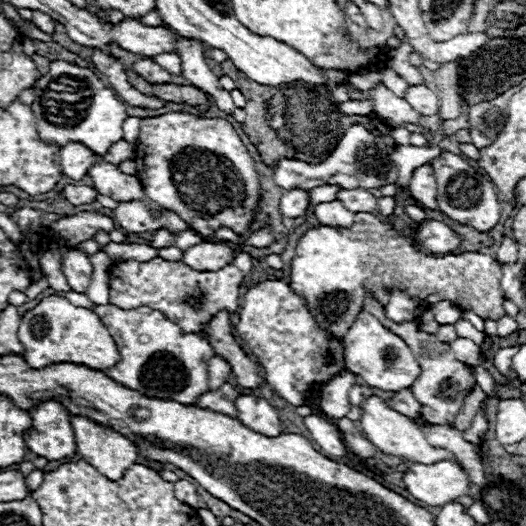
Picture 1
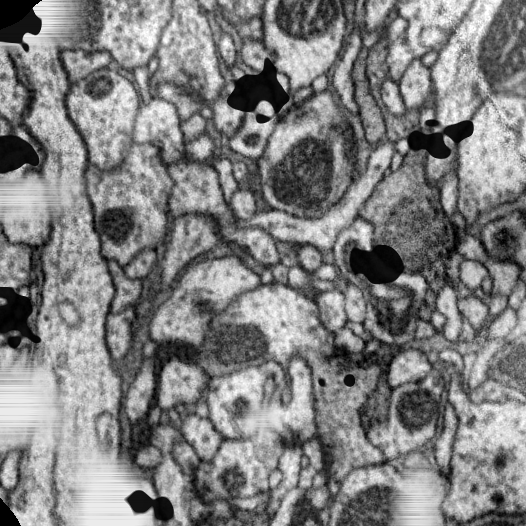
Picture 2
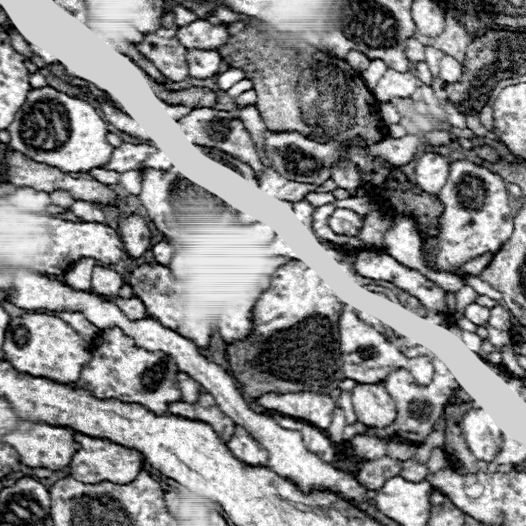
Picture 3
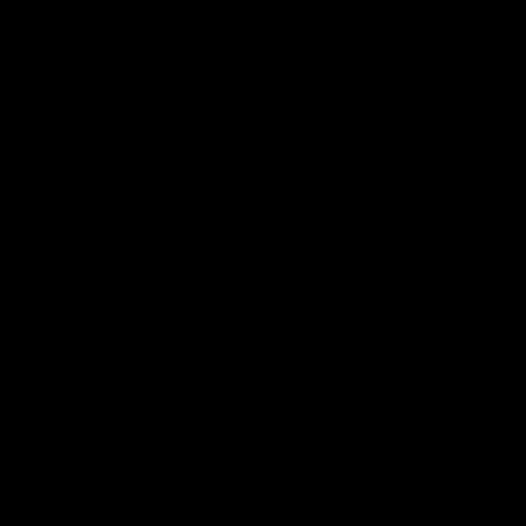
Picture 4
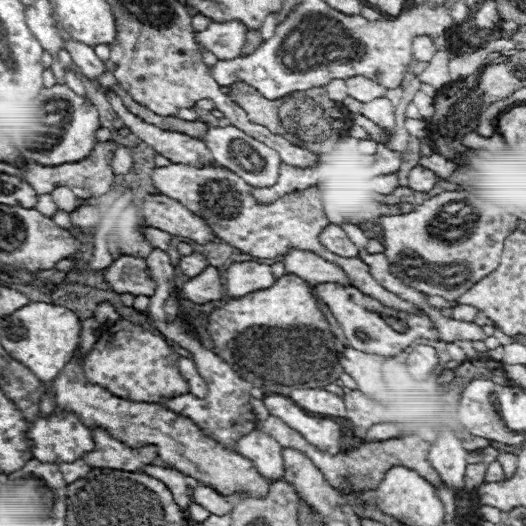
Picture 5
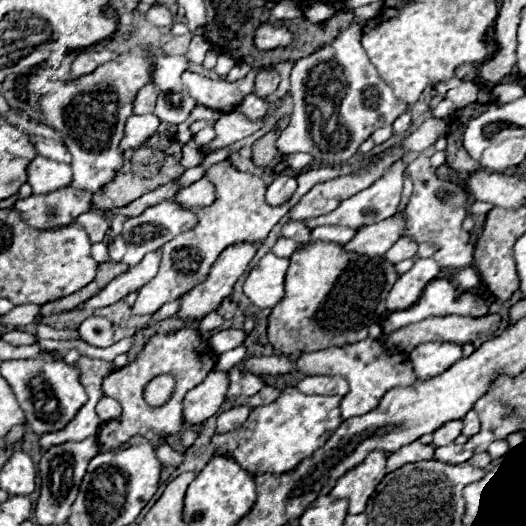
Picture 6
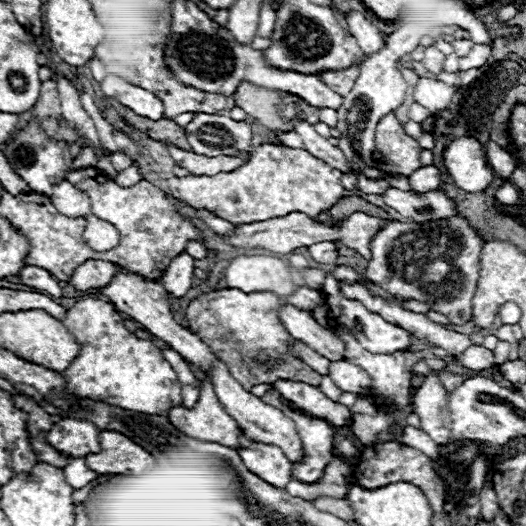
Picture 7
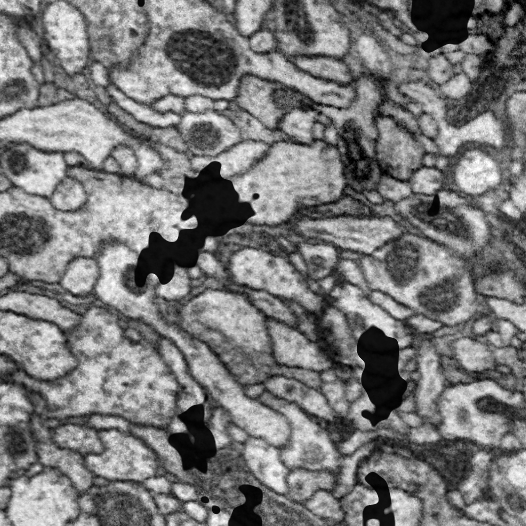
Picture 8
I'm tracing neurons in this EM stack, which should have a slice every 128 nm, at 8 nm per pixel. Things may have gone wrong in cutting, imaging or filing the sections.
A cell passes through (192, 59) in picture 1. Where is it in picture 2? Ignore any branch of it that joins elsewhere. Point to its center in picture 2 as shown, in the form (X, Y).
(321, 233)

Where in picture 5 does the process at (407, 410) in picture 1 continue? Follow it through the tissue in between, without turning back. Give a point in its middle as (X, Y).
(366, 370)

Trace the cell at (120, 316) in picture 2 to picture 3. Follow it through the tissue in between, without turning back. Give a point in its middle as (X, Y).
(242, 445)

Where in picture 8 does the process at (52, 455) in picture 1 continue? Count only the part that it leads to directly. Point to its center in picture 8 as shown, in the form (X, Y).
(80, 439)

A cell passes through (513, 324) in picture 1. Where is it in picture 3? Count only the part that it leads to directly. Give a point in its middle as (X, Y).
(501, 320)

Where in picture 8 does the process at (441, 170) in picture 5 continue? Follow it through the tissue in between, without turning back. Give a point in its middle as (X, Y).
(400, 154)

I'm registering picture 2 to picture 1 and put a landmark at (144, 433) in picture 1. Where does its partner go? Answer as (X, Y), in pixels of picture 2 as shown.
(57, 236)

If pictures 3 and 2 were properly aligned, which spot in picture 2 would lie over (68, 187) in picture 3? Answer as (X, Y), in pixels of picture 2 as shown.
(250, 57)

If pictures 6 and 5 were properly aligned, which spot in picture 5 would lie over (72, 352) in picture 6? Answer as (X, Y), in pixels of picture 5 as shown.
(93, 139)

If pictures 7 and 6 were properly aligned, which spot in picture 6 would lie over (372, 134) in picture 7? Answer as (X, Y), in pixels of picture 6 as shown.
(203, 105)

